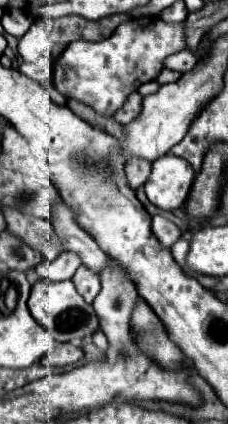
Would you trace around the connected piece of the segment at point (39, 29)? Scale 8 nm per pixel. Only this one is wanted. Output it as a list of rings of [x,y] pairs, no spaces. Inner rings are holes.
[[[34,21],[32,27],[20,37],[18,41],[18,53],[24,59],[24,63],[36,63],[46,51],[50,51],[50,21]]]

